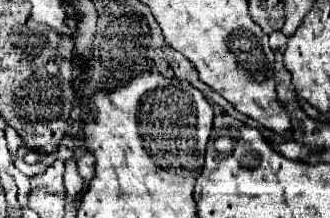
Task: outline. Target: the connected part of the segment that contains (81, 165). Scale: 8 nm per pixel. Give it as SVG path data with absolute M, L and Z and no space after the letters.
M84 153L78 159L78 173L84 179L84 185L88 185L88 181L94 177L94 157L90 153Z

